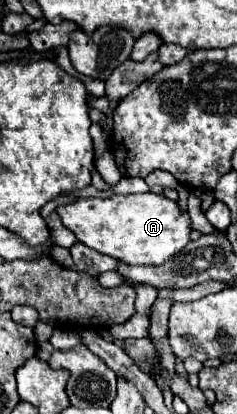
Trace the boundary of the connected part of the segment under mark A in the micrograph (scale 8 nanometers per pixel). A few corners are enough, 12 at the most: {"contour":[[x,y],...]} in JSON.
{"contour":[[155,193],[79,197],[55,211],[83,245],[163,265],[189,215]]}

